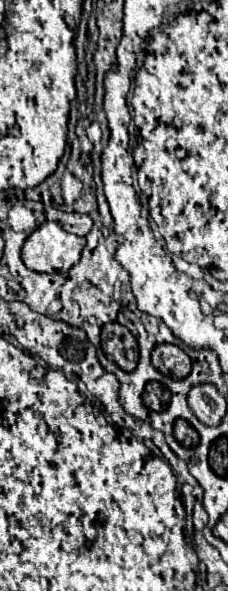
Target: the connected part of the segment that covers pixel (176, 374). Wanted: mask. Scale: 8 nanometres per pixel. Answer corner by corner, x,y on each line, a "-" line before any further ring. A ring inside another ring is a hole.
157,344
151,352
153,366
171,378
185,378
191,372
189,356
175,344

